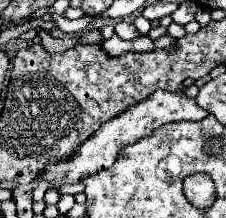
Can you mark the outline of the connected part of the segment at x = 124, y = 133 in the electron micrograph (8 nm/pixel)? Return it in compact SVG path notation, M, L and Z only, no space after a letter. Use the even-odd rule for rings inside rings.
M156 90L150 98L130 106L128 110L124 110L122 114L118 114L118 118L112 118L110 122L106 122L106 126L102 126L102 130L94 132L84 146L80 146L78 154L74 154L74 158L66 160L66 162L58 162L58 164L50 164L46 168L46 172L36 180L36 182L52 182L56 188L60 188L62 184L74 184L80 182L86 174L94 174L102 168L110 168L116 160L116 154L122 150L122 146L132 144L144 136L150 136L158 126L170 124L170 122L180 122L180 120L202 120L206 118L206 110L202 110L194 98L188 98L184 92L166 92L166 90Z

